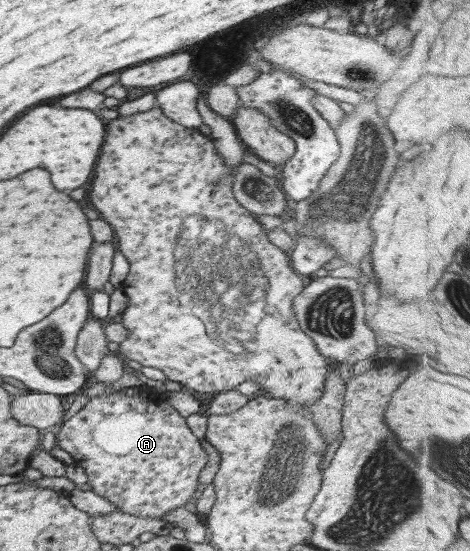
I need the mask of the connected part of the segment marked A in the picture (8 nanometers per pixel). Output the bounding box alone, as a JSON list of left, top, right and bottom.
[57,387,208,518]

